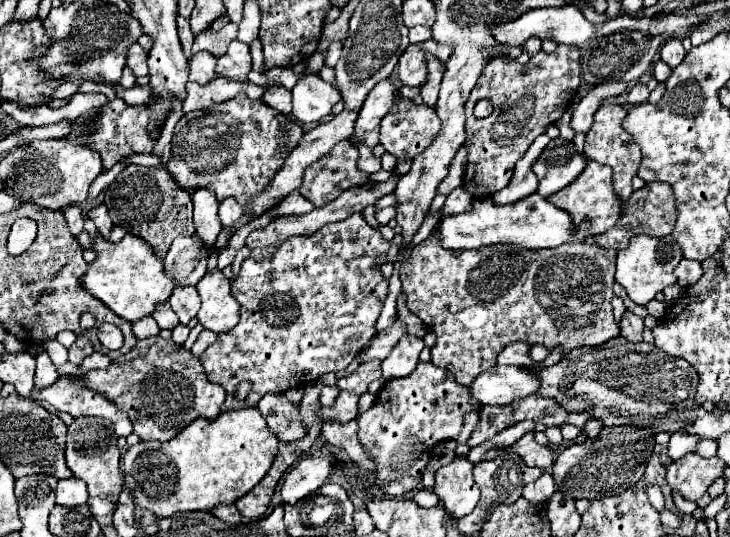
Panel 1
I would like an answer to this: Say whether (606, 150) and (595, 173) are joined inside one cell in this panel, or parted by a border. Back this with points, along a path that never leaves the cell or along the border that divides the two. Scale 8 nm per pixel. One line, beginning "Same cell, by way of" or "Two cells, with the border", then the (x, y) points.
Two cells, with the border (588, 160), (594, 160), (595, 163), (605, 164), (607, 167), (610, 167), (613, 170), (614, 192), (615, 195), (618, 196), (620, 200), (623, 201)

